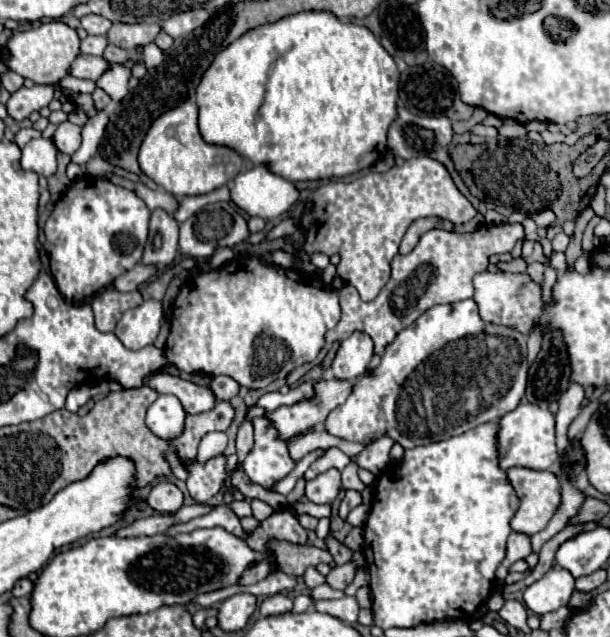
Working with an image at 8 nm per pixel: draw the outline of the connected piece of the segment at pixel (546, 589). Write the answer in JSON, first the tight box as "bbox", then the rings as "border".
{"bbox":[524,564,574,614],"border":[[[556,564],[534,584],[524,590],[526,606],[536,614],[554,612],[560,606],[568,606],[568,600],[574,590],[574,576]]]}

